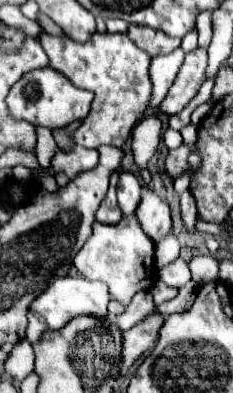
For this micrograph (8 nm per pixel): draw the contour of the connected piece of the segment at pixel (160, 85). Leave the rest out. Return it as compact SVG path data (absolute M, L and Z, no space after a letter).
M176 49L176 51L168 53L166 57L152 57L152 65L150 65L150 77L152 77L152 83L154 83L152 101L150 101L152 109L156 109L162 103L164 95L172 87L178 71L182 67L182 61L184 61L182 49Z

